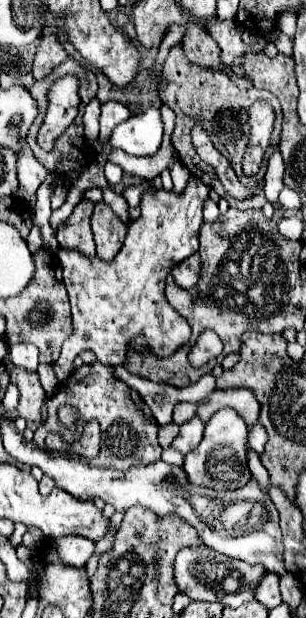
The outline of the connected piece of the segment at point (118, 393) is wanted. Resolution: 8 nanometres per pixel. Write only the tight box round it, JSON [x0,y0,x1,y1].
[33,362,161,468]

